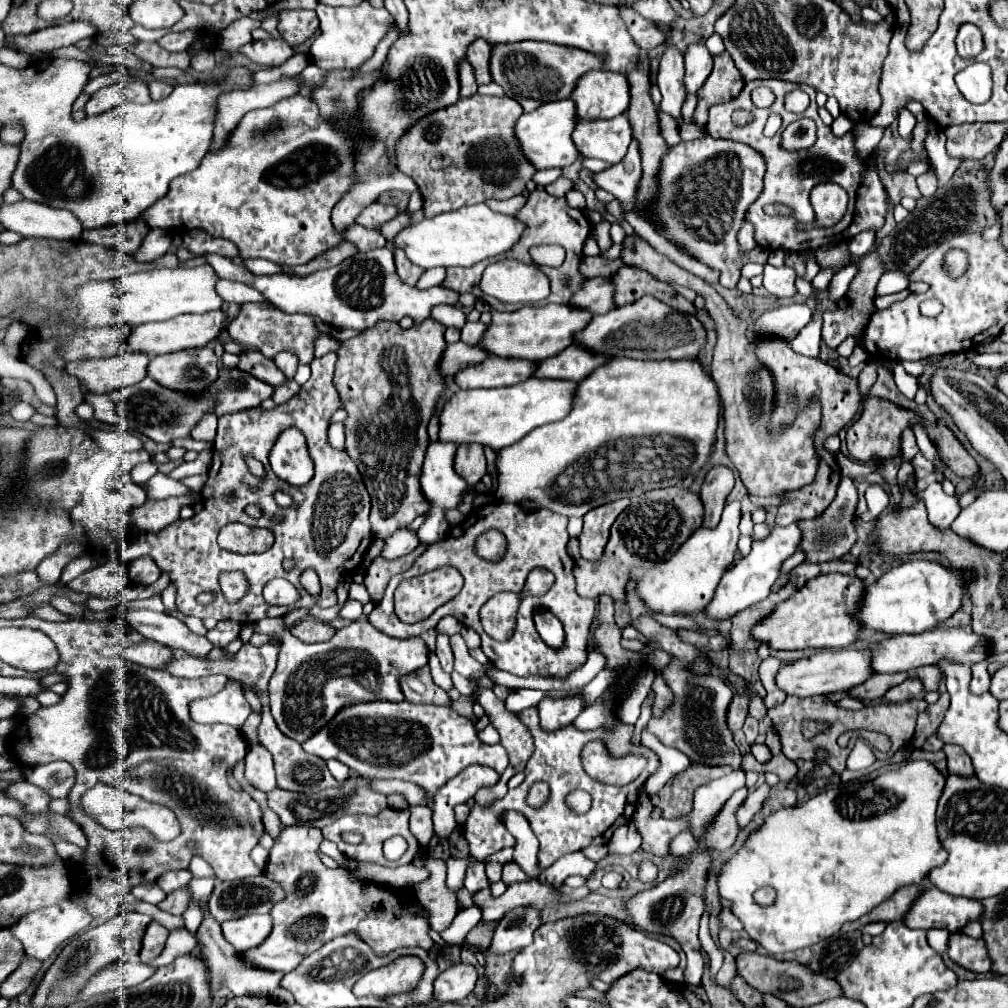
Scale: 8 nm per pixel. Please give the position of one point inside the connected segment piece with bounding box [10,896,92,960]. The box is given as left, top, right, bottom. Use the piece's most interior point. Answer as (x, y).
(41, 932)

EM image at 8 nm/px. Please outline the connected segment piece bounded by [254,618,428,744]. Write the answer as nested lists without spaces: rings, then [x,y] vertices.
[[[284,618],[260,620],[254,624],[254,632],[274,634],[282,640],[278,664],[268,682],[270,712],[280,732],[300,744],[352,702],[404,702],[400,678],[428,664],[428,646],[422,638],[392,638],[376,630],[368,620],[356,620],[320,644],[304,644],[294,638]]]

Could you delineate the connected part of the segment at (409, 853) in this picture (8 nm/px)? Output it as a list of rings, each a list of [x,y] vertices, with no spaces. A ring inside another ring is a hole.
[[[386,808],[384,812],[380,812],[378,816],[344,816],[344,818],[340,818],[340,820],[336,820],[332,826],[326,826],[326,828],[322,828],[322,834],[324,834],[324,838],[328,838],[328,840],[332,840],[332,842],[336,842],[338,844],[338,848],[340,848],[340,852],[342,854],[346,854],[346,856],[350,856],[350,858],[356,858],[356,860],[366,860],[366,862],[378,862],[378,864],[384,864],[384,866],[402,866],[402,864],[410,864],[412,860],[414,860],[414,856],[420,852],[420,842],[412,836],[412,832],[410,832],[410,828],[408,828],[408,818],[410,818],[410,810],[406,808],[406,810],[392,810],[392,808]],[[346,832],[358,832],[360,836],[362,836],[362,842],[358,844],[358,846],[350,846],[350,844],[346,844],[340,836],[342,834],[346,834]],[[396,834],[400,834],[400,836],[404,836],[406,838],[406,842],[408,842],[408,850],[404,852],[404,856],[400,858],[400,860],[396,860],[396,862],[390,862],[390,860],[386,860],[384,858],[384,852],[382,852],[382,844],[384,844],[384,840],[388,840],[390,836],[396,836]]]

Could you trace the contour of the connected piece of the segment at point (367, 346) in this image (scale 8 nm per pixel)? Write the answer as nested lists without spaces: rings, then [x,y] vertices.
[[[432,318],[412,326],[410,330],[402,330],[396,322],[378,322],[360,336],[342,342],[342,348],[338,350],[334,386],[340,394],[344,410],[348,412],[348,418],[344,420],[346,452],[358,464],[358,470],[362,472],[364,484],[370,492],[370,526],[372,534],[378,538],[388,538],[388,534],[394,534],[398,528],[410,524],[416,516],[422,516],[430,510],[420,490],[420,466],[428,448],[428,420],[446,390],[444,376],[440,370],[436,370],[436,362],[440,362],[440,354],[446,346],[444,332],[446,326]]]

